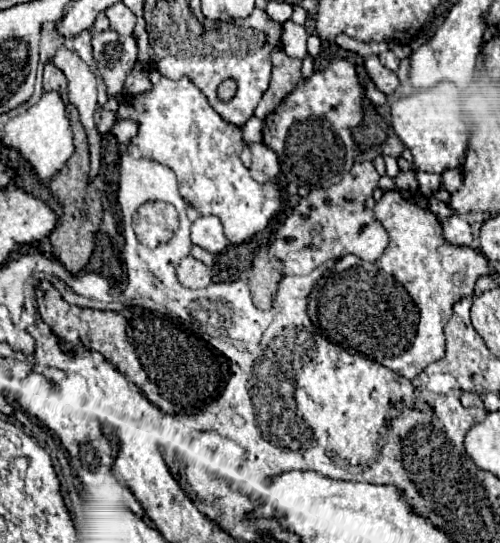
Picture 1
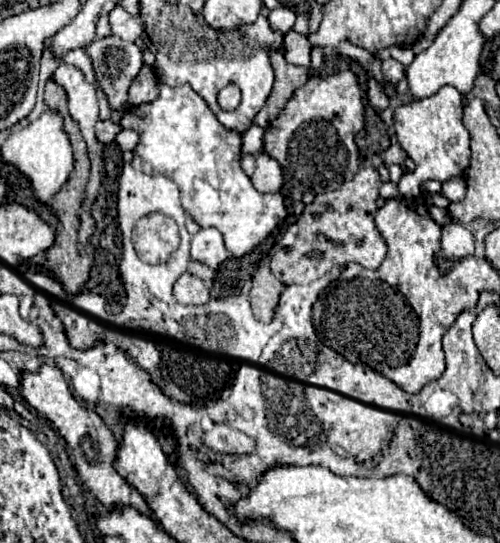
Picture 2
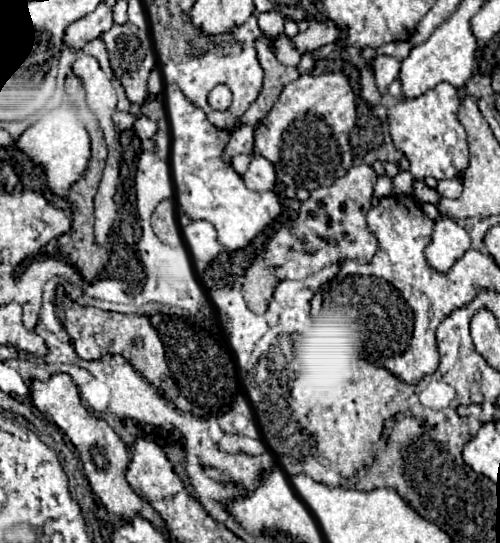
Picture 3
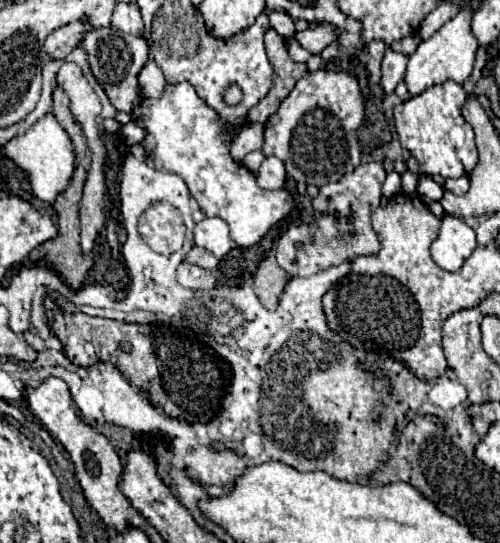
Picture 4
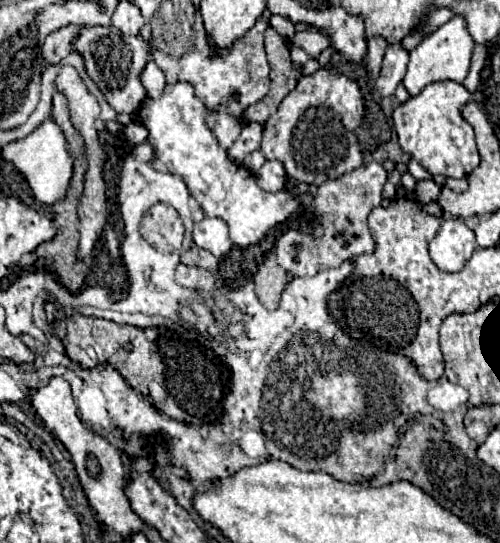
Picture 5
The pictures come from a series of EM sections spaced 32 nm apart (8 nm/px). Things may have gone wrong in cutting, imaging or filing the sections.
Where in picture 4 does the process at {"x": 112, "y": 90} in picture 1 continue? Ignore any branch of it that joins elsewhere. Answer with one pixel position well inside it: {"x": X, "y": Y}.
{"x": 116, "y": 59}

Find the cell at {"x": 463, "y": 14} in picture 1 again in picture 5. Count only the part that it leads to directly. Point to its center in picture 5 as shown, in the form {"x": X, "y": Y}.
{"x": 447, "y": 55}

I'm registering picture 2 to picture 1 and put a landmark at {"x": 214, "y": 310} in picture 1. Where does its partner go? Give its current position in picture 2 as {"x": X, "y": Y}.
{"x": 213, "y": 327}

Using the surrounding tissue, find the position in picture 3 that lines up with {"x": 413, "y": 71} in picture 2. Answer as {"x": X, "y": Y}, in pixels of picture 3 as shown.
{"x": 409, "y": 69}

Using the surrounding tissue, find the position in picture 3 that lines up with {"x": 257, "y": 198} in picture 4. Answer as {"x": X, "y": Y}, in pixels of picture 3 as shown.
{"x": 246, "y": 201}

